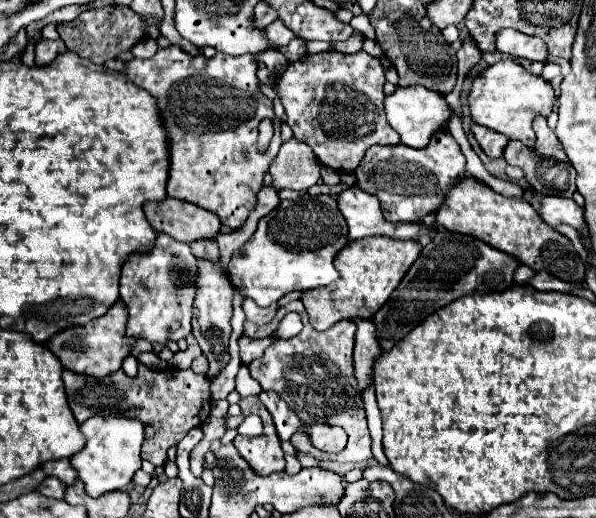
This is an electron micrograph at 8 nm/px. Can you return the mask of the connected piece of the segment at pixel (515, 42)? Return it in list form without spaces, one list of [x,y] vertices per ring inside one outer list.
[[[516,30],[496,32],[496,50],[512,58],[528,58],[538,62],[546,62],[546,56],[548,56],[544,40],[516,32]]]

